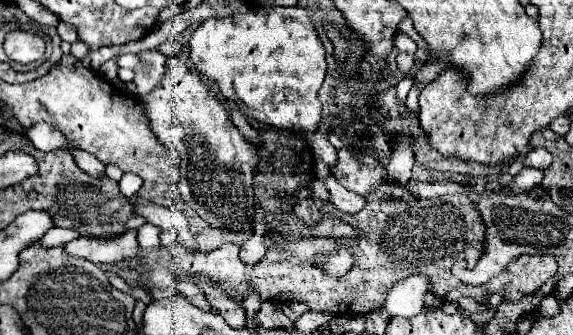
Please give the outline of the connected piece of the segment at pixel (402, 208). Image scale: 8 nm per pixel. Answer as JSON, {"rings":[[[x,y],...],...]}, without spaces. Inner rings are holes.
{"rings":[[[381,183],[377,185],[367,197],[365,197],[365,207],[355,213],[355,215],[345,215],[345,213],[339,213],[333,203],[329,201],[315,201],[313,199],[303,199],[299,201],[299,205],[293,205],[291,211],[293,215],[297,215],[301,221],[305,221],[307,225],[315,225],[325,213],[333,213],[337,215],[339,219],[351,223],[353,227],[357,227],[361,231],[359,237],[355,239],[347,239],[347,243],[351,245],[353,249],[353,267],[347,275],[343,277],[329,277],[325,273],[321,273],[319,269],[313,267],[313,259],[315,259],[315,253],[317,251],[329,251],[329,241],[325,243],[325,239],[289,239],[285,235],[281,235],[279,231],[269,231],[265,235],[265,247],[267,247],[267,253],[263,255],[263,259],[255,265],[247,265],[239,259],[239,249],[241,245],[235,245],[235,243],[227,243],[227,245],[221,245],[219,249],[211,251],[211,253],[201,253],[201,251],[187,251],[185,247],[175,247],[169,249],[167,247],[157,247],[157,249],[141,249],[137,257],[127,257],[125,261],[127,263],[133,263],[133,261],[141,261],[141,265],[127,265],[127,267],[119,267],[117,263],[113,263],[113,267],[117,271],[121,269],[131,269],[137,273],[137,283],[139,287],[143,287],[145,291],[149,293],[155,293],[159,291],[161,295],[167,295],[169,291],[175,289],[175,283],[177,281],[195,281],[197,279],[197,273],[205,273],[209,275],[209,283],[211,285],[217,285],[221,287],[231,299],[235,299],[237,303],[241,303],[241,291],[257,291],[261,301],[275,301],[275,295],[285,295],[287,301],[285,303],[307,303],[307,307],[311,311],[323,311],[323,313],[329,313],[329,315],[337,315],[337,317],[343,317],[343,315],[367,315],[371,311],[377,311],[385,305],[385,299],[387,299],[387,293],[389,289],[399,283],[401,279],[405,279],[405,275],[413,275],[413,273],[425,273],[429,275],[431,279],[431,293],[437,295],[439,299],[443,301],[457,301],[459,297],[475,297],[479,303],[483,303],[483,297],[485,293],[493,293],[493,289],[481,289],[481,287],[471,287],[471,285],[463,285],[459,283],[453,275],[451,275],[451,267],[455,261],[459,261],[459,257],[469,257],[469,255],[479,255],[483,251],[483,241],[485,241],[485,225],[481,221],[481,215],[479,211],[473,207],[473,201],[469,201],[467,195],[445,195],[445,197],[437,197],[437,199],[415,199],[413,195],[409,195],[401,185],[397,183]]]}

